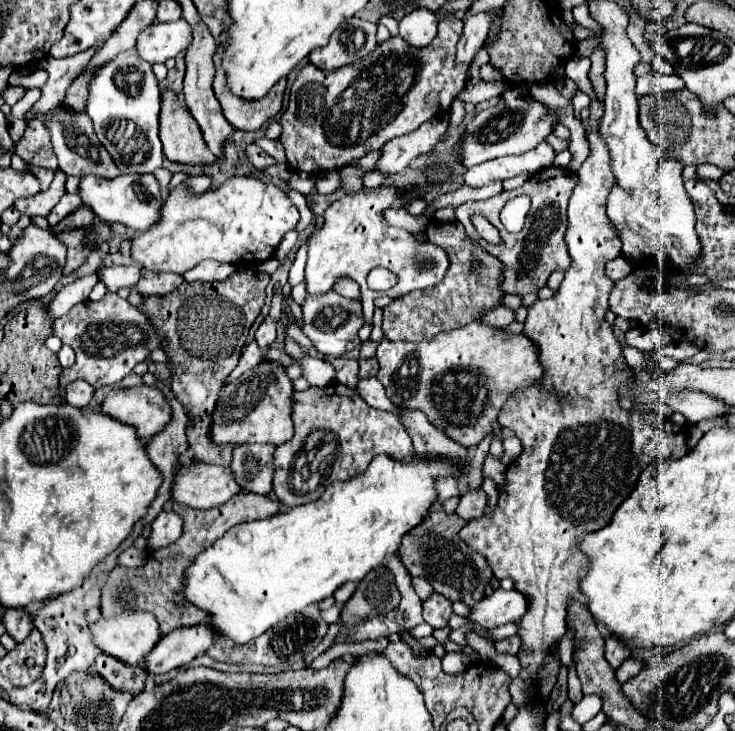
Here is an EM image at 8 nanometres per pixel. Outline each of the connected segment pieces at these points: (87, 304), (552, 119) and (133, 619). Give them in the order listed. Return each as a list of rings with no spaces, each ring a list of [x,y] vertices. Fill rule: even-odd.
[[[106,293],[100,301],[86,299],[74,305],[72,313],[60,317],[58,323],[54,323],[54,335],[76,351],[74,367],[62,369],[60,373],[62,387],[76,379],[84,379],[96,389],[114,385],[126,377],[136,363],[148,359],[152,349],[160,347],[160,337],[146,315],[142,315],[142,311],[132,307],[126,299],[120,299],[116,293]]]
[[[508,85],[508,107],[494,105],[488,109],[480,109],[470,121],[466,121],[464,143],[460,147],[460,155],[466,167],[502,157],[502,155],[520,155],[534,149],[538,143],[546,141],[554,127],[560,123],[560,117],[554,109],[534,97],[522,97],[516,85]]]
[[[124,611],[122,615],[90,623],[90,629],[94,633],[94,643],[102,649],[102,653],[108,653],[128,665],[138,665],[162,637],[162,633],[158,633],[158,621],[154,621],[154,615],[146,611]]]

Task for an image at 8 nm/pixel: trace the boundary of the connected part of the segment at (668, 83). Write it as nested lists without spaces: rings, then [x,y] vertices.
[[[646,73],[636,77],[636,95],[654,95],[654,93],[664,93],[664,91],[678,91],[682,89],[684,83],[678,75],[658,75],[658,73]]]

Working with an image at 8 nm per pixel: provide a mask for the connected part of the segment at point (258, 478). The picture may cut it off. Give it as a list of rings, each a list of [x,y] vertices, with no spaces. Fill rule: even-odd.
[[[244,443],[242,447],[234,447],[232,451],[232,471],[236,481],[242,485],[246,493],[260,493],[268,495],[272,491],[272,455],[274,445],[260,445],[260,443]]]

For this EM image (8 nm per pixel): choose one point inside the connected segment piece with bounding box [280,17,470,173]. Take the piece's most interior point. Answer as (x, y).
(334, 116)

